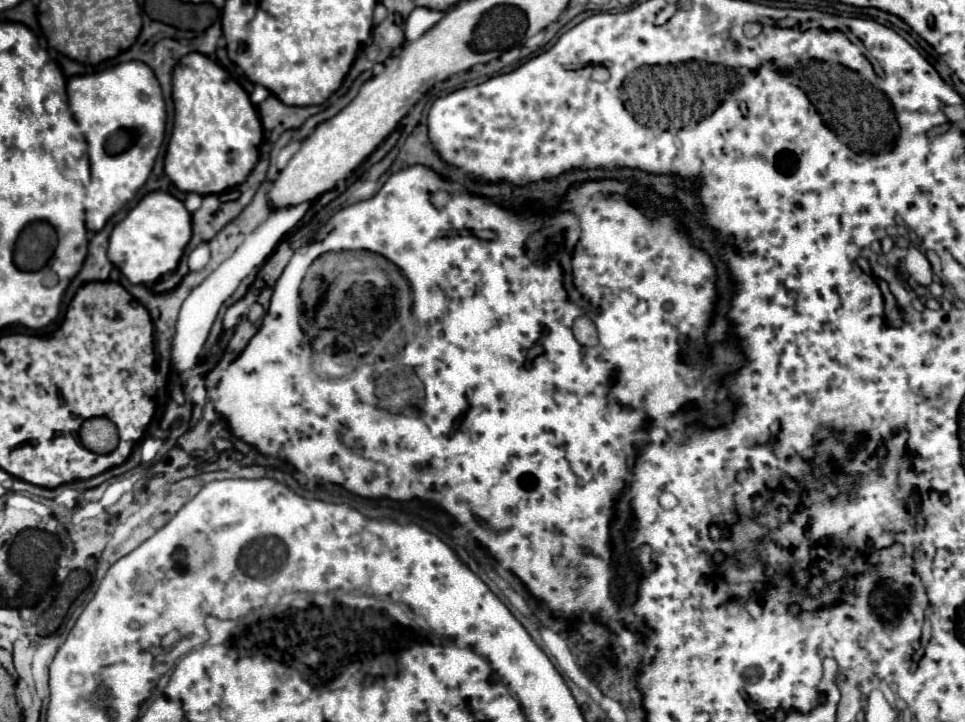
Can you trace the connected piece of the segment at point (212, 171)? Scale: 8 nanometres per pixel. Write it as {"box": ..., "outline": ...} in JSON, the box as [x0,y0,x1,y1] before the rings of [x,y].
{"box":[165,53,263,195],"outline":[[[203,53],[185,55],[173,71],[173,101],[175,101],[175,127],[167,145],[165,173],[177,185],[179,191],[193,191],[199,195],[221,193],[235,185],[241,185],[259,161],[259,145],[263,141],[263,127],[259,115],[239,83],[235,83],[227,71],[215,60]]]}

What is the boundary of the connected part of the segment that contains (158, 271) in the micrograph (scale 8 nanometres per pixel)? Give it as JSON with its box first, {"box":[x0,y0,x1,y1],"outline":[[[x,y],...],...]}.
{"box":[109,191,191,283],"outline":[[[165,191],[147,193],[129,215],[115,225],[109,237],[109,261],[133,283],[153,283],[173,271],[191,239],[191,213],[185,205]]]}

